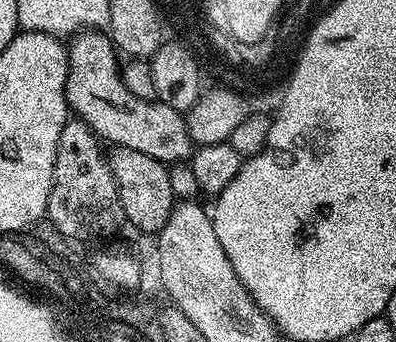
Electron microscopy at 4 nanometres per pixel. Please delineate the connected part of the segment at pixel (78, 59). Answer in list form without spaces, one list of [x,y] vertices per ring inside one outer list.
[[[82,31],[67,45],[69,74],[66,76],[65,98],[70,110],[86,121],[102,142],[113,147],[131,147],[143,151],[151,159],[166,163],[185,163],[195,146],[185,126],[184,116],[161,101],[144,101],[131,95],[121,78],[122,66],[117,65],[118,50],[104,32]]]

